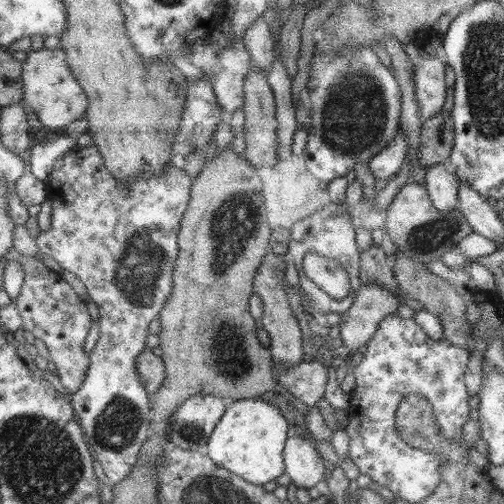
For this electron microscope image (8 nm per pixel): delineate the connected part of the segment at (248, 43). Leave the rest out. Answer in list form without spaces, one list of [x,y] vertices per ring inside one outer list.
[[[263,15],[256,18],[252,25],[248,26],[247,32],[240,38],[245,50],[249,53],[250,60],[257,68],[267,72],[273,62],[272,39],[269,25],[265,23]]]

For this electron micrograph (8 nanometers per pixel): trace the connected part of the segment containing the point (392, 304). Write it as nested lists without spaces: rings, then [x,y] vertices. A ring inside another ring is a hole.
[[[360,282],[353,295],[352,303],[345,312],[340,313],[340,320],[337,324],[338,338],[343,344],[343,348],[340,350],[341,356],[350,355],[355,348],[366,344],[377,330],[377,325],[381,322],[381,319],[389,314],[395,314],[400,305],[400,300],[392,292],[372,282]]]

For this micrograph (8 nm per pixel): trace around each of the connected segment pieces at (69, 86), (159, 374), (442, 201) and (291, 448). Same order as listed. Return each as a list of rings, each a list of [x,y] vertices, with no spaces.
[[[45,45],[38,51],[30,51],[22,61],[24,80],[24,103],[35,112],[37,118],[49,130],[60,131],[69,124],[86,118],[88,94],[80,85],[72,67],[68,65],[68,54],[60,45]]]
[[[147,347],[137,357],[137,370],[149,396],[154,397],[165,386],[166,366],[159,350]]]
[[[442,163],[430,165],[425,172],[425,186],[430,203],[442,215],[447,211],[457,209],[460,205],[457,197],[457,179],[448,166]]]
[[[287,437],[282,448],[285,474],[291,479],[290,488],[311,488],[326,478],[324,461],[309,440]]]

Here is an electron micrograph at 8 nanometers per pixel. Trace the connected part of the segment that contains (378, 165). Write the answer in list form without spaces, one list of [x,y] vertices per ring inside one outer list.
[[[400,130],[393,136],[393,142],[378,152],[377,156],[369,158],[367,166],[374,180],[389,180],[400,170],[403,157],[408,155],[407,142]]]

